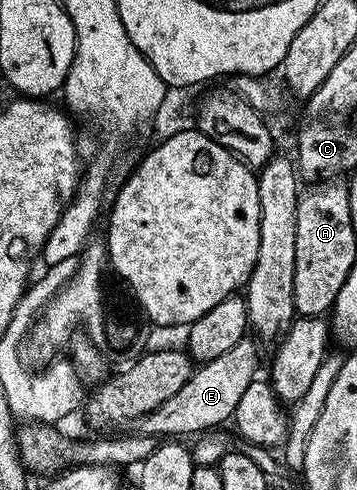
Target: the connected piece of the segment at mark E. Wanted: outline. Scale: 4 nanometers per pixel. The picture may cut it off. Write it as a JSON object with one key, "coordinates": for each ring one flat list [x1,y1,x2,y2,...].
{"coordinates":[[246,336,239,340,239,344,235,344,235,348,227,348,223,356,215,356,215,360,200,363,187,384,175,392,175,396,163,400,159,408,137,419,136,429,140,433,154,434,160,438,181,438,185,436,183,434,201,436,206,431,224,427,224,422,228,423,234,417,247,386,258,377,256,345,258,343,252,337]]}

